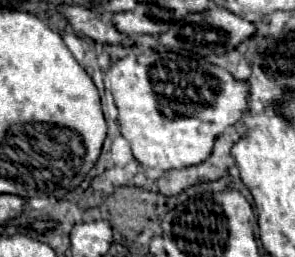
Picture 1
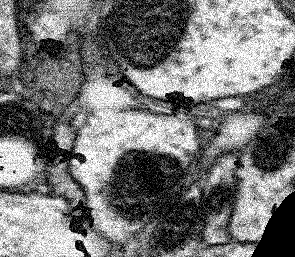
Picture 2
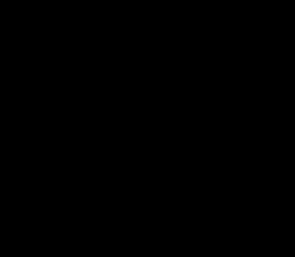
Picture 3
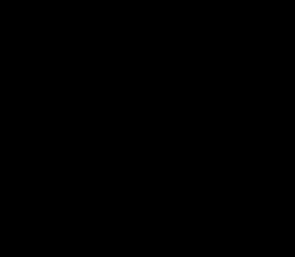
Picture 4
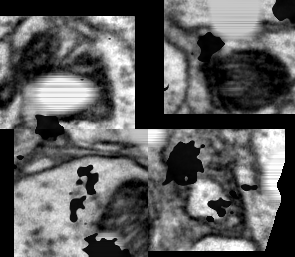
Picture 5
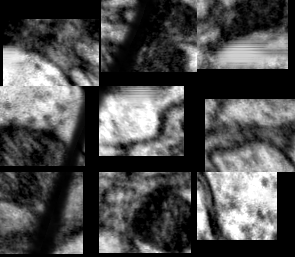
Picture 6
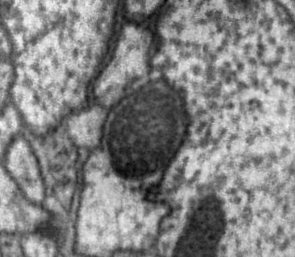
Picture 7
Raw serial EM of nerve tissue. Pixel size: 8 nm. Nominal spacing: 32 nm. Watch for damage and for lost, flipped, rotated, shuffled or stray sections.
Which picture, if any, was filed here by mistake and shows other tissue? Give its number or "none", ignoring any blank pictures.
7

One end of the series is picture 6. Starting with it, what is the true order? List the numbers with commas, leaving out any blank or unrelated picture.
6, 2, 1, 5

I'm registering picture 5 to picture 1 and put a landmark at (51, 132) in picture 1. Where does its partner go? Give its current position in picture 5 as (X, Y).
(115, 211)

